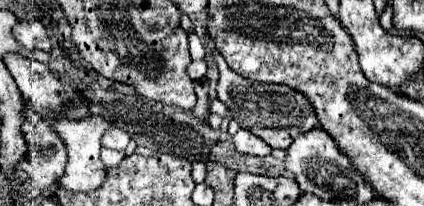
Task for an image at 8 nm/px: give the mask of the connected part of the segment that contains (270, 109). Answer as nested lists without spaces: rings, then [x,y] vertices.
[[[207,35],[207,45],[211,47],[211,53],[219,67],[217,97],[227,105],[229,113],[243,129],[261,137],[273,149],[287,149],[299,133],[305,133],[307,129],[313,129],[315,125],[319,125],[317,113],[313,113],[313,105],[305,101],[303,93],[297,93],[295,89],[289,89],[285,85],[269,85],[269,83],[243,79],[241,75],[233,73],[233,69],[227,67],[223,55],[215,49],[211,35]]]

